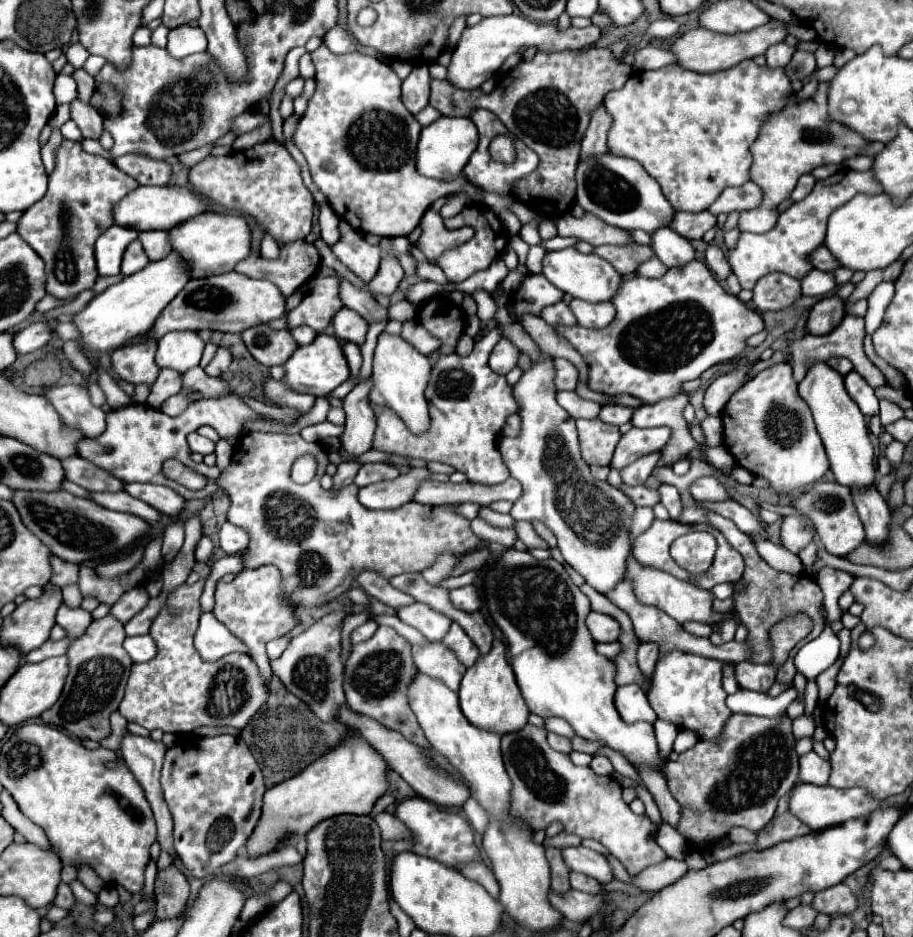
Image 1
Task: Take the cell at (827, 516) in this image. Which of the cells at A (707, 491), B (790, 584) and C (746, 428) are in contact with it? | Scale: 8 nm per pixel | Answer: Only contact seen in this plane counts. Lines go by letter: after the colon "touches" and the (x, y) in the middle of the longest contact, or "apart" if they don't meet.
A: apart
B: apart
C: touches (810, 487)

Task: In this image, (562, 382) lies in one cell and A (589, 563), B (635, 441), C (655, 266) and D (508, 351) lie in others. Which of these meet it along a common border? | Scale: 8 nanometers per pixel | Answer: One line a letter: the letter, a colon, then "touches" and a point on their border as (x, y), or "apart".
A: touches (554, 374)
B: apart
C: apart
D: apart

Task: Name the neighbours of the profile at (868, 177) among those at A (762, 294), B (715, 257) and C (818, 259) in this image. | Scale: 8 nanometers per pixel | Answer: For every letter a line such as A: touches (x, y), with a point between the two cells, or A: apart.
A: touches (776, 272)
B: touches (728, 262)
C: touches (811, 253)

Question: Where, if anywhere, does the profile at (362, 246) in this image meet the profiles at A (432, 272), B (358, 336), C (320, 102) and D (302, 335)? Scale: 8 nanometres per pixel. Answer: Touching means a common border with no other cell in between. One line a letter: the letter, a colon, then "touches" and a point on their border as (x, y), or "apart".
A: apart
B: apart
C: touches (351, 226)
D: apart

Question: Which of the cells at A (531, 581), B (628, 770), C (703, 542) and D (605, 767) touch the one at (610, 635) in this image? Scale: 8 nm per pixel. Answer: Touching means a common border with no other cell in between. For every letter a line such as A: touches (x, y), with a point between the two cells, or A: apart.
A: touches (588, 629)
B: apart
C: apart
D: apart

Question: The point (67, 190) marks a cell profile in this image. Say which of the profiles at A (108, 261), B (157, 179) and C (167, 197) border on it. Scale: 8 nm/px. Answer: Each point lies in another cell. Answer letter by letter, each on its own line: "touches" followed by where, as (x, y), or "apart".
A: touches (94, 250)
B: touches (125, 173)
C: touches (118, 201)

